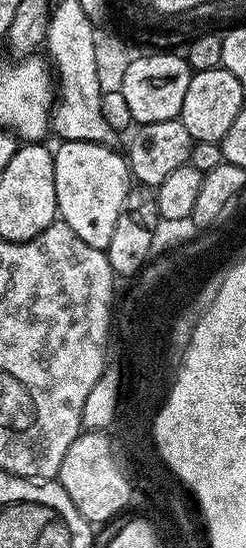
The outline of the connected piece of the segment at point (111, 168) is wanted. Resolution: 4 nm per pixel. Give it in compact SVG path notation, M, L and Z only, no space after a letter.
M60 142L52 156L59 221L70 224L86 244L105 251L122 202L130 191L128 159L119 149L93 142Z

